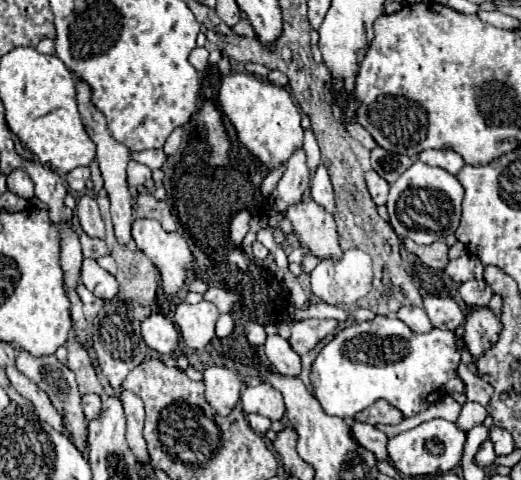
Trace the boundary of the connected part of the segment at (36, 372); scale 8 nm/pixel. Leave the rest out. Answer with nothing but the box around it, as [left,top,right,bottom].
[16,352,88,454]

